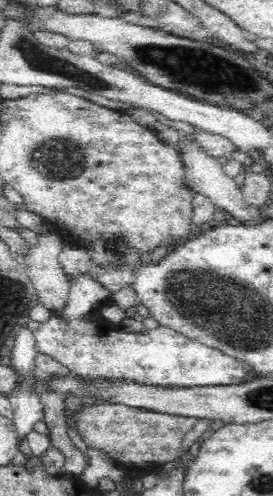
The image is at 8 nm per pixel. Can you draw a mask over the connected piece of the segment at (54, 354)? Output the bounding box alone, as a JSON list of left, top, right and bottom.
[35,271,248,393]

